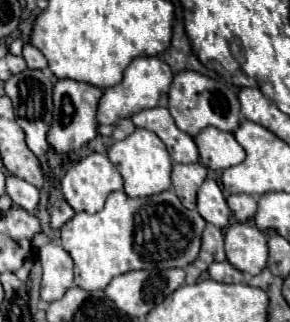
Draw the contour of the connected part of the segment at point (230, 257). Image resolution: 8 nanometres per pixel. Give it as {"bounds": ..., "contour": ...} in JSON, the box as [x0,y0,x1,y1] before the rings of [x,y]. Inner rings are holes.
{"bounds":[225,223,267,275],"contour":[[[233,223],[225,233],[227,261],[241,273],[257,275],[267,265],[267,235],[247,223]]]}

